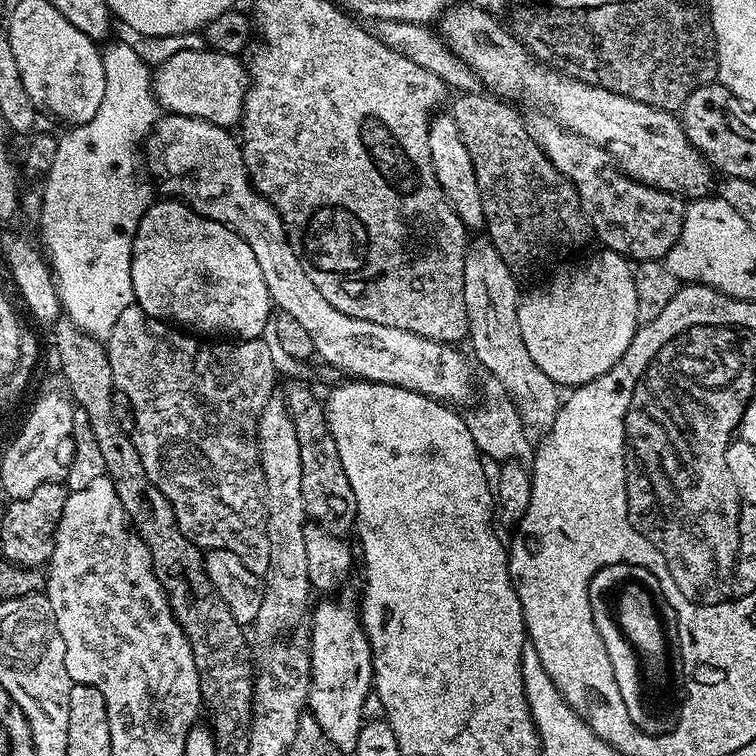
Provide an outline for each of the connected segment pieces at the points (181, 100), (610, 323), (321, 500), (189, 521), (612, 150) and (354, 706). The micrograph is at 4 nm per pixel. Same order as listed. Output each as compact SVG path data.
M186 50L172 54L166 62L155 65L152 73L152 92L165 113L174 116L189 116L210 122L219 128L235 129L244 115L244 99L249 90L248 70L239 55L209 50Z
M599 250L593 256L588 256L585 260L580 260L577 264L572 264L569 268L560 268L545 284L540 284L537 288L532 288L528 293L519 297L520 305L518 306L518 330L522 334L522 342L526 346L526 354L530 354L530 358L534 358L534 366L538 366L538 370L542 370L542 374L546 374L546 378L550 378L557 386L579 386L590 382L594 378L598 378L602 374L606 374L614 366L614 362L618 362L618 358L622 358L622 354L626 354L626 346L630 346L630 342L634 338L636 329L640 324L638 318L638 294L634 291L634 271L633 265L628 257L620 256L616 252L607 250Z
M292 384L282 399L288 405L294 434L298 436L302 458L302 502L306 502L308 520L330 530L330 534L347 537L356 527L354 490L350 490L346 470L342 470L342 458L338 458L338 446L328 429L321 397L316 397L304 384Z
M132 303L129 308L122 310L118 322L114 322L114 330L110 330L106 341L108 349L108 361L110 370L114 374L116 391L126 394L130 398L130 406L134 410L136 426L131 433L131 438L136 444L138 458L142 458L142 466L146 466L146 474L150 474L150 482L162 490L166 502L174 510L174 518L177 526L194 542L201 550L211 550L213 548L225 548L230 550L230 554L238 554L242 558L242 566L250 570L255 576L265 577L270 566L270 538L266 538L266 510L264 509L264 475L260 465L260 451L256 445L256 431L258 430L258 418L262 414L264 407L273 397L272 383L276 380L276 360L274 348L271 343L267 344L267 339L242 340L235 342L205 342L203 339L173 326L171 323L155 320L152 316L147 316L143 310Z
M464 2L453 8L452 5L445 7L438 21L438 34L445 46L474 70L477 81L488 87L485 89L512 102L525 100L528 104L536 104L532 106L537 109L550 110L552 119L562 127L602 146L622 172L652 188L688 198L709 195L714 169L704 153L689 140L673 113L549 68L532 57L519 39L496 20L499 19L493 13Z
M324 598L312 612L312 689L308 691L307 711L322 726L322 734L334 742L334 746L342 754L355 753L358 746L358 730L365 724L363 702L368 692L373 691L372 683L372 651L368 636L364 633L364 623L360 620L358 604L353 600L336 600L340 598Z

